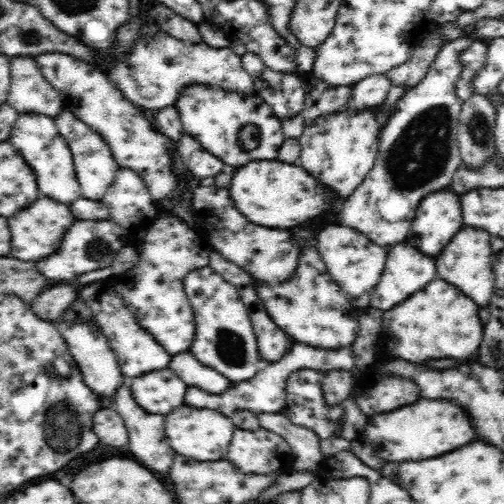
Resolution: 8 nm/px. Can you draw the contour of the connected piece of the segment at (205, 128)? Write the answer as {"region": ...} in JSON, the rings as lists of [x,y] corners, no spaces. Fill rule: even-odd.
{"region":[[[192,85],[185,88],[175,104],[183,129],[192,135],[201,146],[224,164],[241,167],[248,162],[259,160],[275,160],[280,147],[286,140],[281,127],[281,119],[275,115],[272,107],[262,97],[246,96],[242,93],[230,92],[220,87]],[[247,124],[256,124],[261,131],[259,144],[255,149],[242,148],[239,143],[240,130]]]}

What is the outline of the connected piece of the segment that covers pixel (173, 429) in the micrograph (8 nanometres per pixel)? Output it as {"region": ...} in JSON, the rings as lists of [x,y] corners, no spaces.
{"region":[[[180,406],[176,408],[176,412],[166,416],[166,436],[168,436],[170,446],[178,454],[190,456],[202,462],[224,460],[236,429],[237,426],[231,417],[228,418],[214,410],[198,410],[192,406]]]}

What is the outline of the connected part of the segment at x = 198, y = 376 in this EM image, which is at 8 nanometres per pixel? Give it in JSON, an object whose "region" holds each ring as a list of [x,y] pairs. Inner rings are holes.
{"region":[[[188,352],[172,356],[170,370],[174,370],[174,374],[178,374],[188,386],[198,386],[212,394],[222,394],[234,383],[218,371],[204,366]]]}

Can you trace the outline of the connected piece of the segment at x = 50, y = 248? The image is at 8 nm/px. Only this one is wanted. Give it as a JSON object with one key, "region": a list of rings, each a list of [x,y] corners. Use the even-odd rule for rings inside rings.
{"region":[[[38,198],[28,208],[10,216],[8,218],[8,224],[10,224],[10,230],[12,230],[10,258],[36,262],[36,260],[42,260],[46,256],[50,256],[52,252],[56,252],[56,248],[60,248],[60,240],[62,240],[64,232],[74,224],[74,216],[70,216],[70,214],[72,212],[70,212],[68,206],[49,198]]]}

